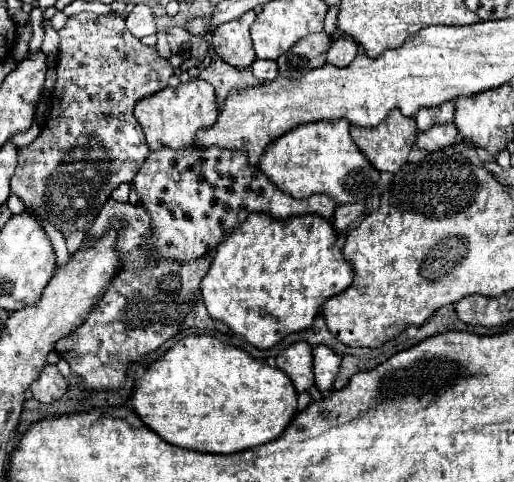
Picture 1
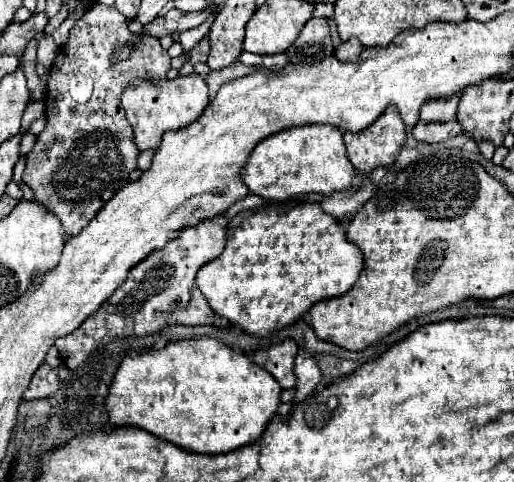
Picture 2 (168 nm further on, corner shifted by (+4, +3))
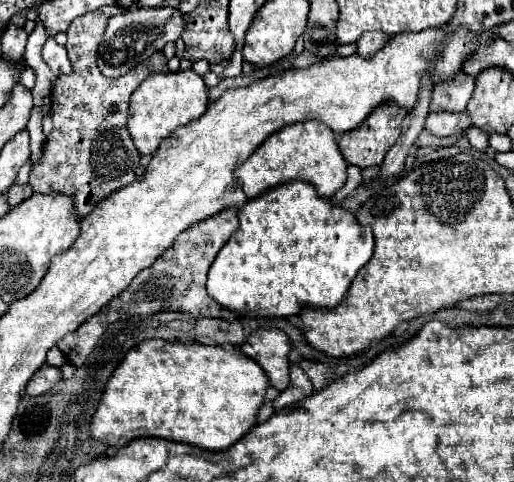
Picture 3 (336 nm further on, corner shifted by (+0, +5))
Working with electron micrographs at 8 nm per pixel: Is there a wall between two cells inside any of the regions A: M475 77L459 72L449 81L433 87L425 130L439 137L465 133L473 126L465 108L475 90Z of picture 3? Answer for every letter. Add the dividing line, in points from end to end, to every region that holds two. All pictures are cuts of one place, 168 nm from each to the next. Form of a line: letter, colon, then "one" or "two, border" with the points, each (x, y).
A: two, border (465, 111), (431, 111), (429, 113)

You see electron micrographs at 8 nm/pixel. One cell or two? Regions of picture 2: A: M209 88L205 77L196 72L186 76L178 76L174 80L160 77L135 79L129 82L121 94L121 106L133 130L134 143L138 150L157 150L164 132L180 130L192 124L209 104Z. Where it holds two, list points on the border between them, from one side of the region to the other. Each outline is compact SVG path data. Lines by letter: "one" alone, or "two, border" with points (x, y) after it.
A: one

